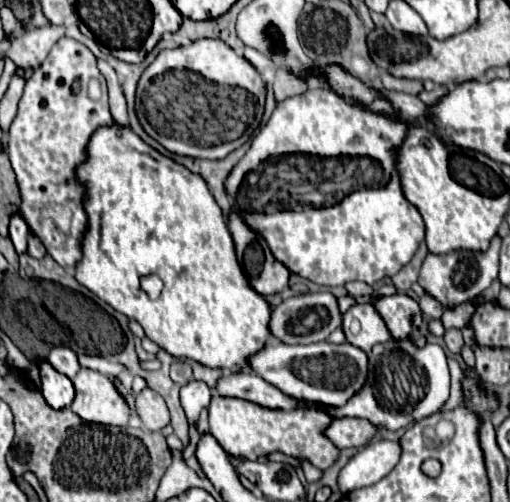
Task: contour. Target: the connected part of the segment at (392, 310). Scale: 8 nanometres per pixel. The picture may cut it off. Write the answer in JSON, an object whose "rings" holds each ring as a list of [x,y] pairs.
{"rings":[[[405,294],[377,296],[373,306],[385,320],[391,336],[397,336],[397,340],[401,340],[401,336],[411,336],[423,322],[419,304]]]}

